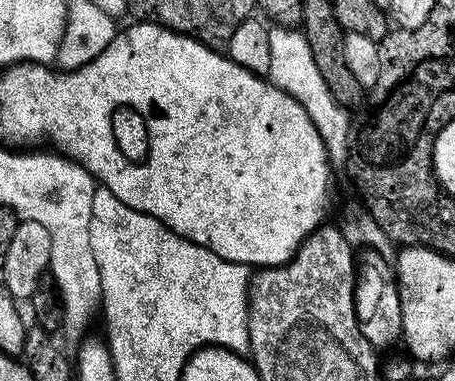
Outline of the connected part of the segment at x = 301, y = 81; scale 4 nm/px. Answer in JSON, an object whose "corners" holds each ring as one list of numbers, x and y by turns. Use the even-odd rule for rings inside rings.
{"corners":[[273,26,269,29,271,38,271,70,268,79,279,90,291,94,307,110,311,122,319,130,325,143,325,149,334,157,344,157,347,152,347,136,351,120,346,109,335,102,331,90,327,90,327,81,321,73,322,65,317,64,318,53,311,50,304,31,297,26]]}

